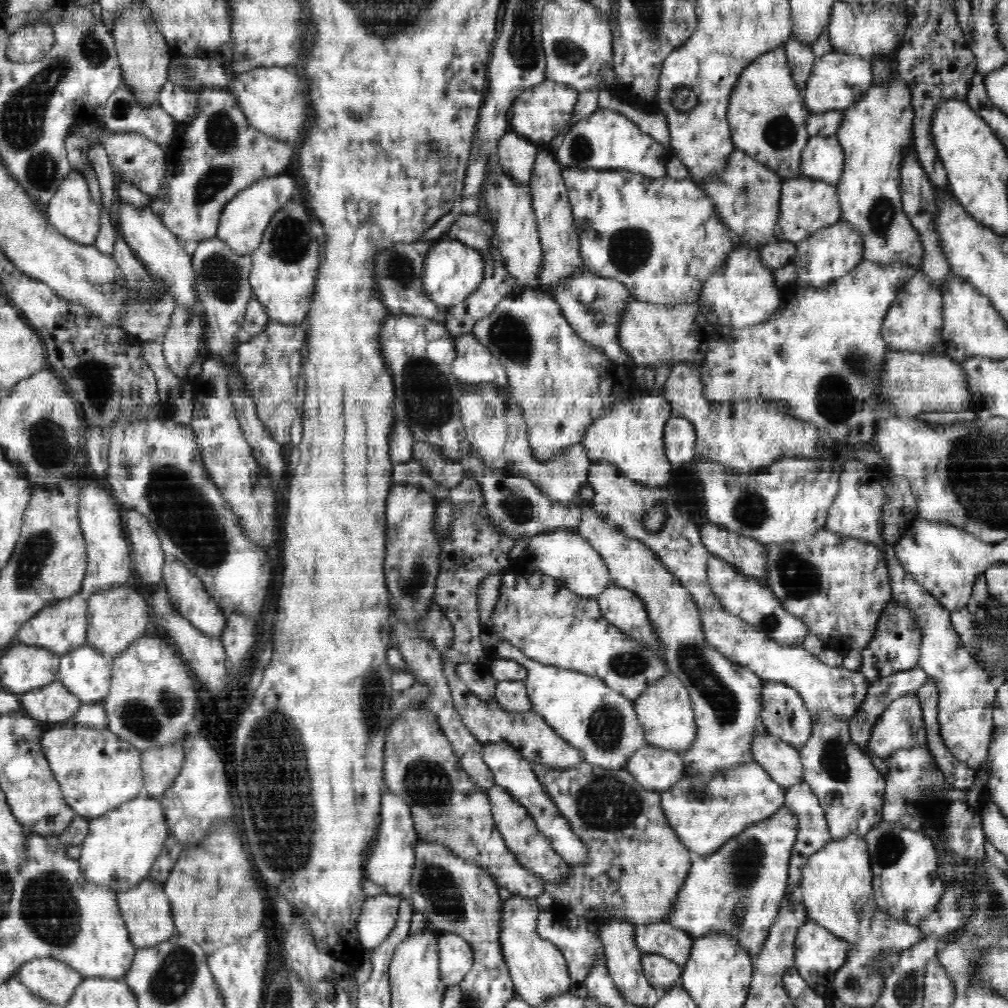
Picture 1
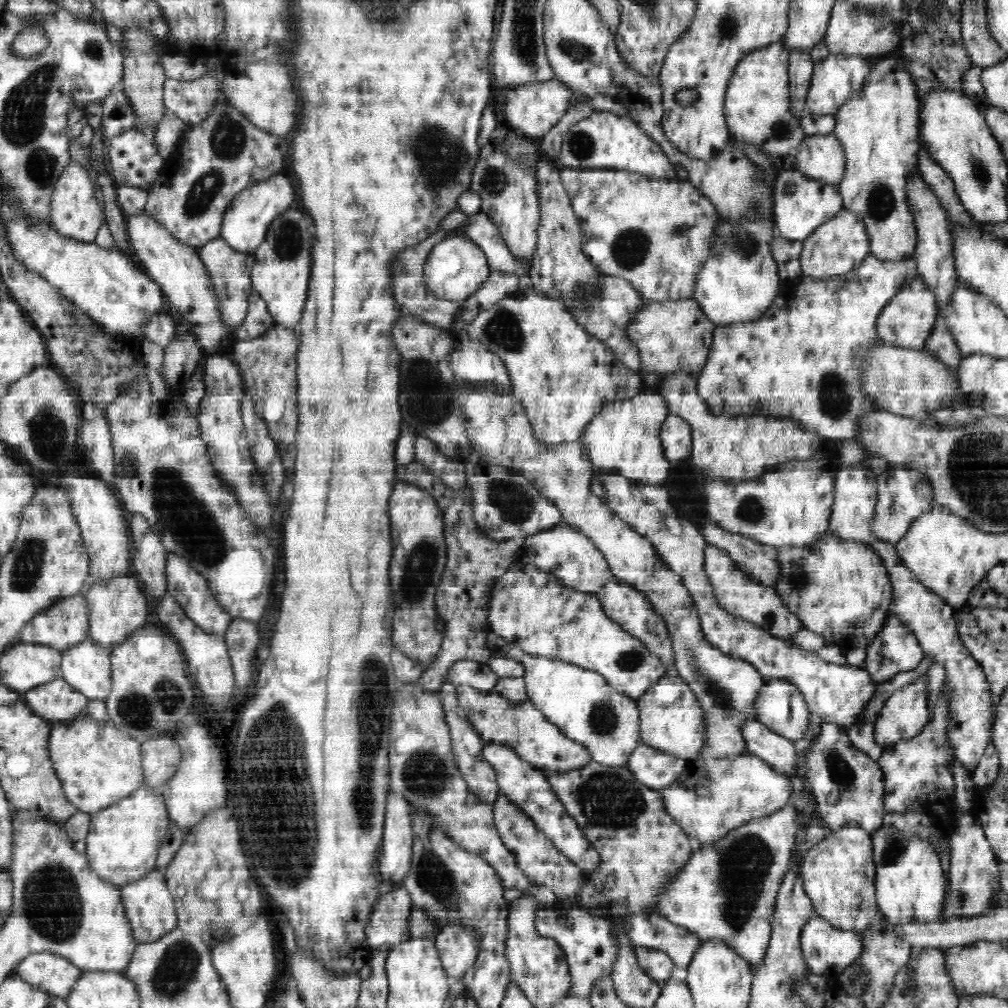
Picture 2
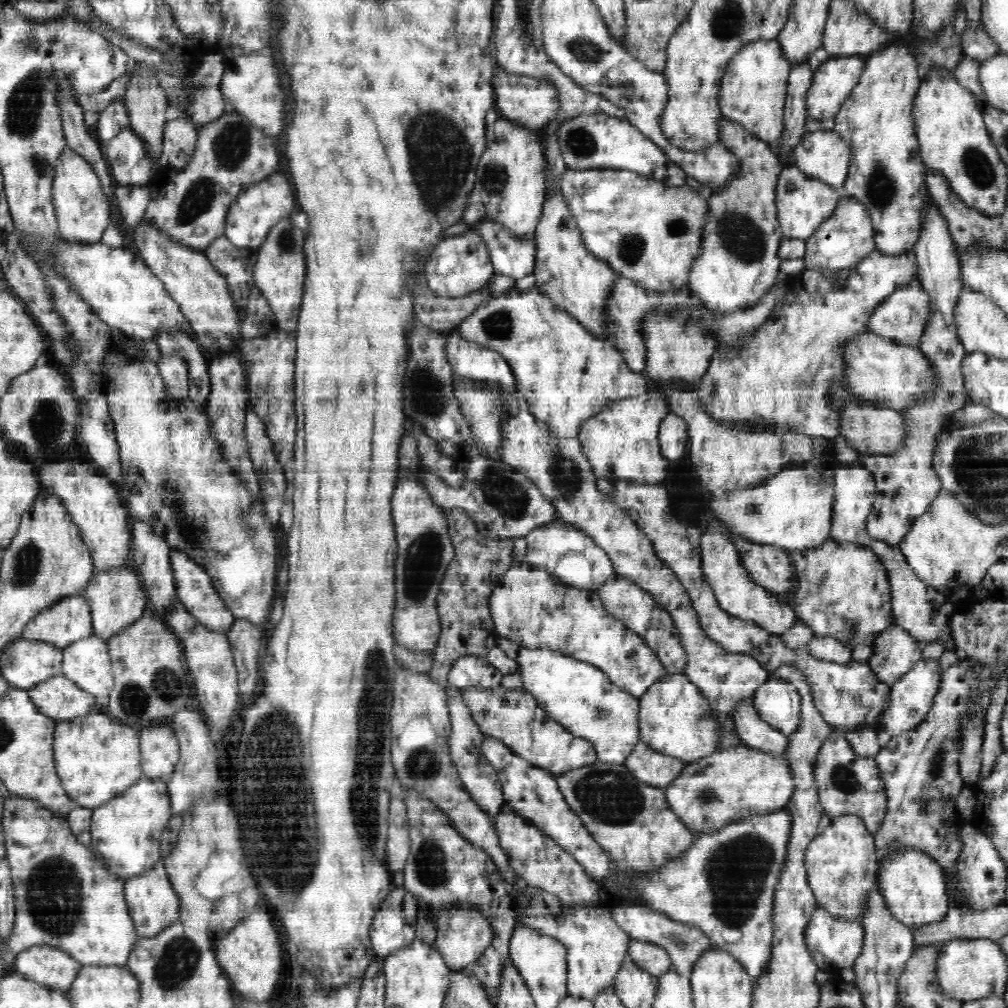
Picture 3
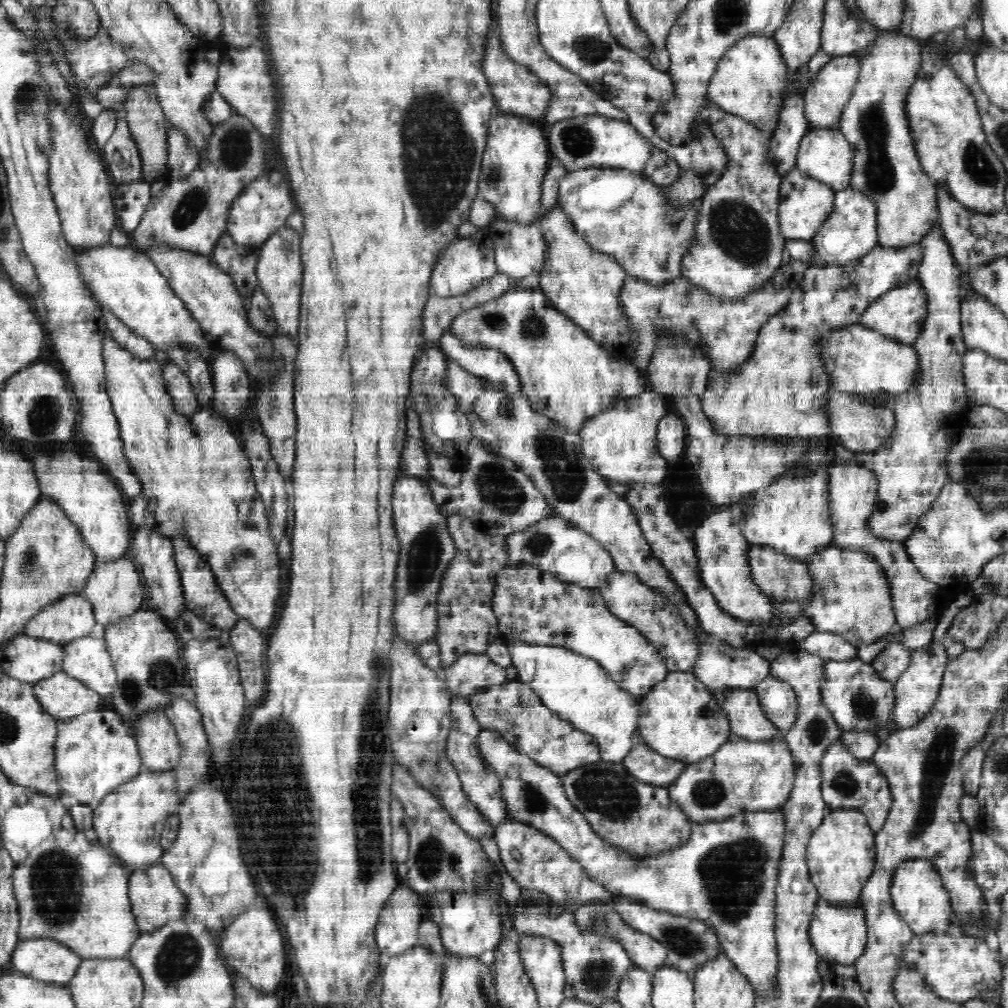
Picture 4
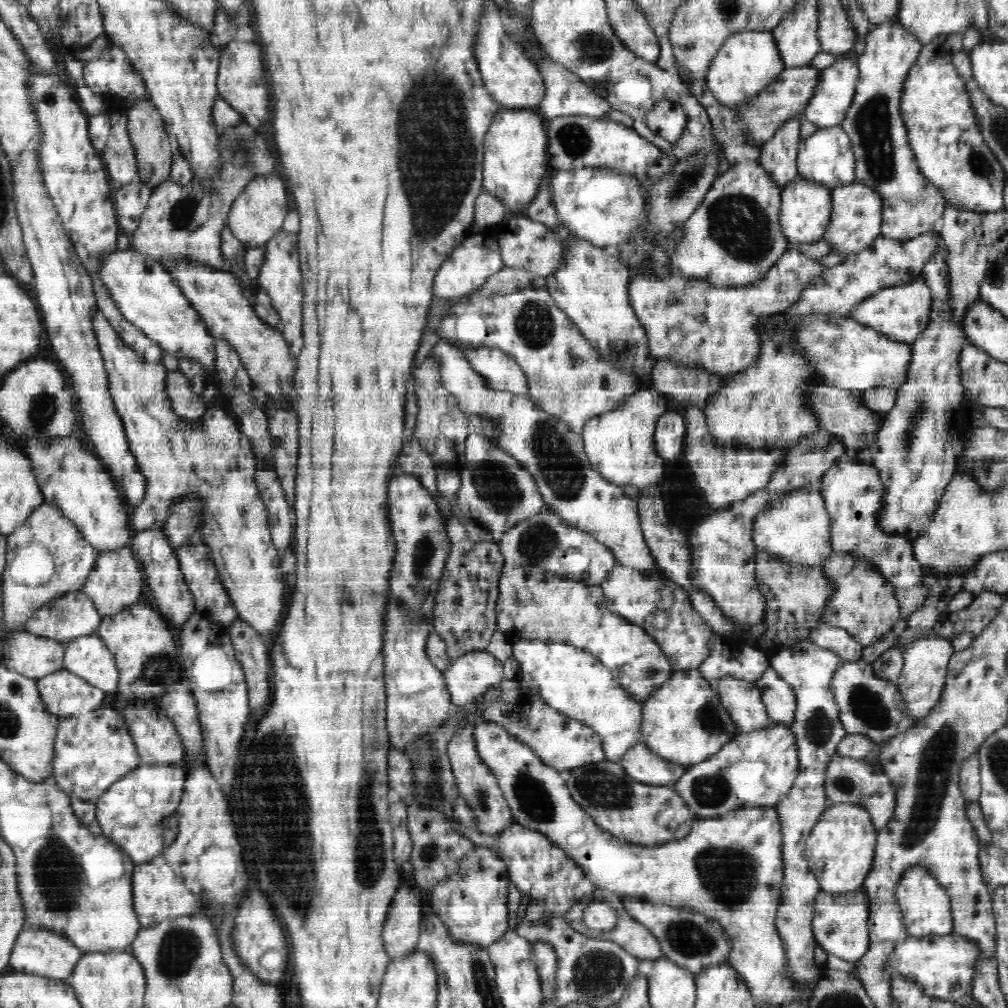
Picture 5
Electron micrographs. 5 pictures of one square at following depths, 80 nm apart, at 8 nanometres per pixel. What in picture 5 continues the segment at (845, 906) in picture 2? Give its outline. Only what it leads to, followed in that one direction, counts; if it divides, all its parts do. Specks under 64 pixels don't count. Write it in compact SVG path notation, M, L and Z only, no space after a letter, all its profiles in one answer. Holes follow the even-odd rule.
M829 804L812 827L805 844L808 866L818 879L821 890L844 894L861 888L872 870L877 838L878 830L862 804Z

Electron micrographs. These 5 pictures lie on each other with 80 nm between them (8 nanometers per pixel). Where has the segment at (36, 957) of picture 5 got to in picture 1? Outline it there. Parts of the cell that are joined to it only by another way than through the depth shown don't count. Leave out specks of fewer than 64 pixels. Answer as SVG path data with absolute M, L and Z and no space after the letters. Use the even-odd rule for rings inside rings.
M42 955L29 959L17 970L16 977L36 994L44 994L44 998L52 998L52 1002L60 1002L66 1006L76 992L82 975L62 959Z

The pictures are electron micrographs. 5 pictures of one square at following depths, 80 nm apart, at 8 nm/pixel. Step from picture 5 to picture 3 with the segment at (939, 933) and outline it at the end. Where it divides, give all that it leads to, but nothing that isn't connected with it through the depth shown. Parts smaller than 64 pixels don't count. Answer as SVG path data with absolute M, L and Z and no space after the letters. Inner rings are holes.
M913 848L896 850L888 856L890 862L882 862L877 880L882 887L887 909L895 915L896 920L912 928L924 928L943 921L948 914L948 895L944 871L936 860L924 852Z

